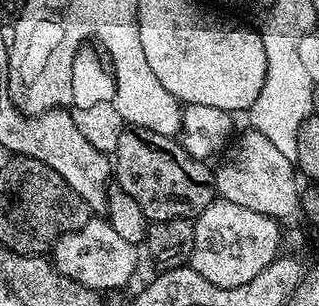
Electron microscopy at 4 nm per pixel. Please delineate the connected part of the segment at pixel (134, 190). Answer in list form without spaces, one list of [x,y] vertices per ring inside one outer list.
[[[125,126],[114,152],[114,183],[142,208],[153,223],[182,218],[191,220],[216,202],[214,171],[207,162],[190,157],[171,135]]]

